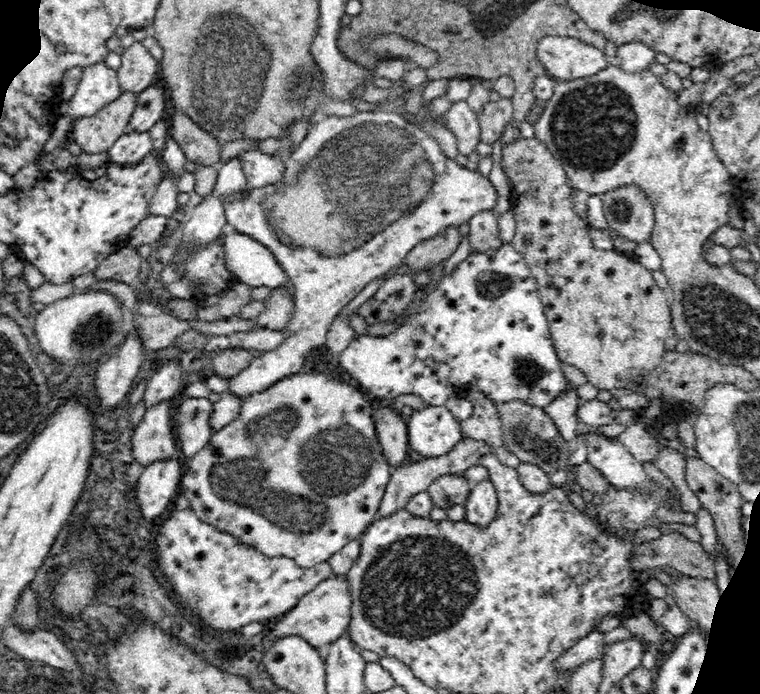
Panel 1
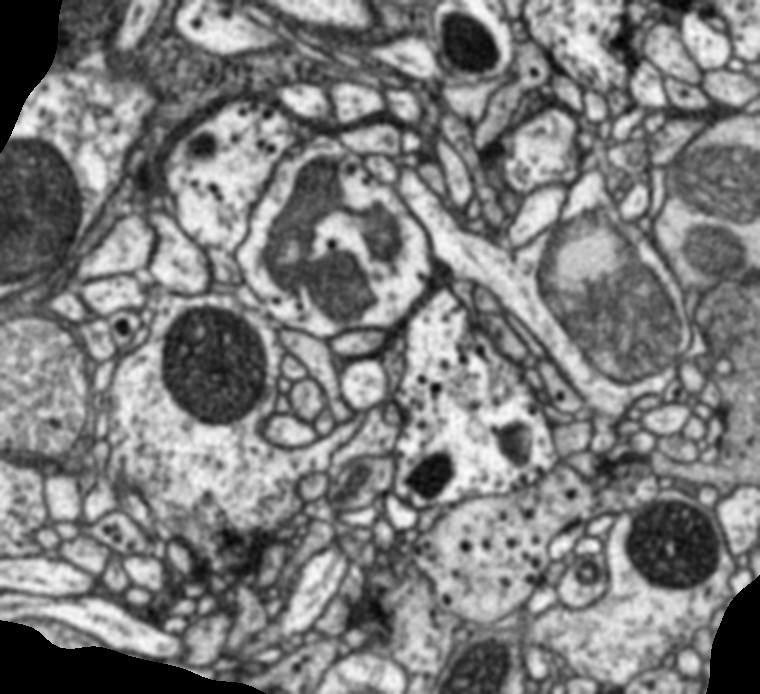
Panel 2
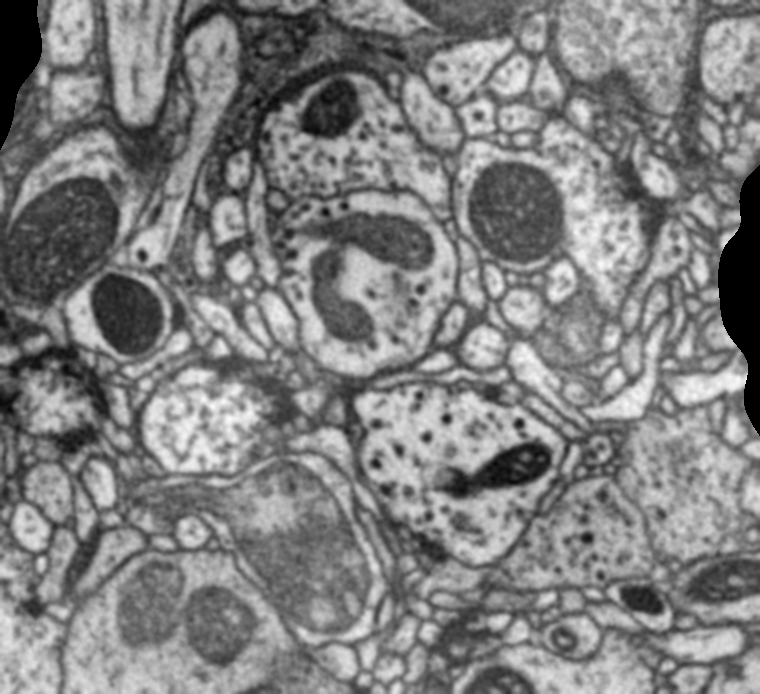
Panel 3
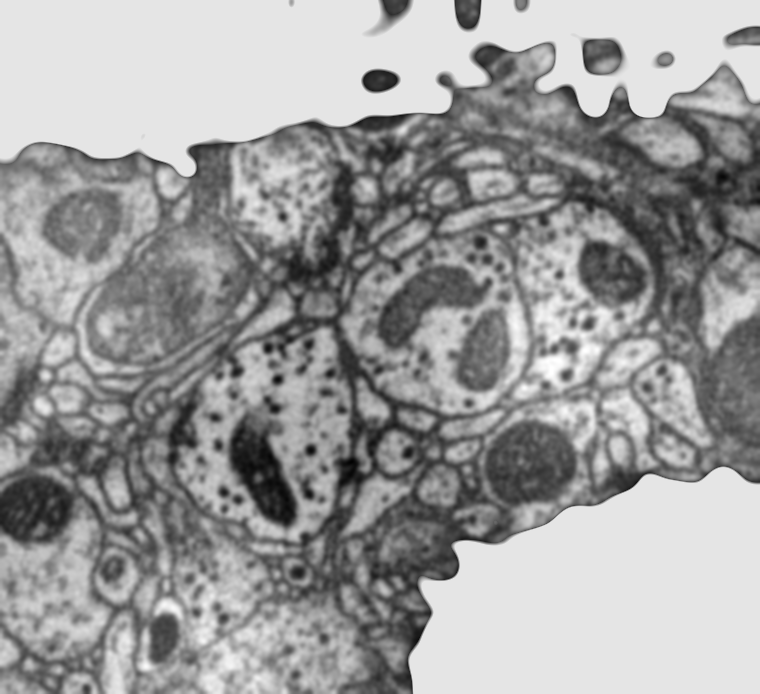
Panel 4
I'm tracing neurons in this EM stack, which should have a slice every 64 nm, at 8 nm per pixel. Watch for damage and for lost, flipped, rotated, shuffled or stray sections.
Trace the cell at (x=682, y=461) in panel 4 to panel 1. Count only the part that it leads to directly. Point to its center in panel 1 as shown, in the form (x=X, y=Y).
(x=346, y=673)

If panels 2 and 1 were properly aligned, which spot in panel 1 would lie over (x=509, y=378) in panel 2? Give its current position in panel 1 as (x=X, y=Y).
(x=427, y=290)

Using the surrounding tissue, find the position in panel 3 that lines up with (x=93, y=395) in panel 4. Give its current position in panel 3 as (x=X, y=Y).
(x=391, y=637)

